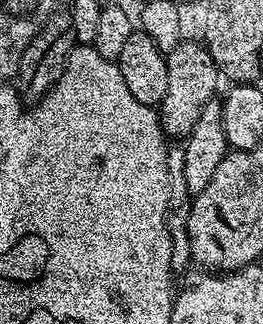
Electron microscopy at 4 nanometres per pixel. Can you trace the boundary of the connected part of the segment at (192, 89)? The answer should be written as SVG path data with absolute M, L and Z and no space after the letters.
M183 40L177 48L167 54L169 68L169 88L165 88L165 96L160 100L157 113L163 126L163 133L171 140L186 140L197 120L201 120L201 112L205 112L205 104L215 97L215 89L221 83L219 66L213 60L202 41L189 42Z

